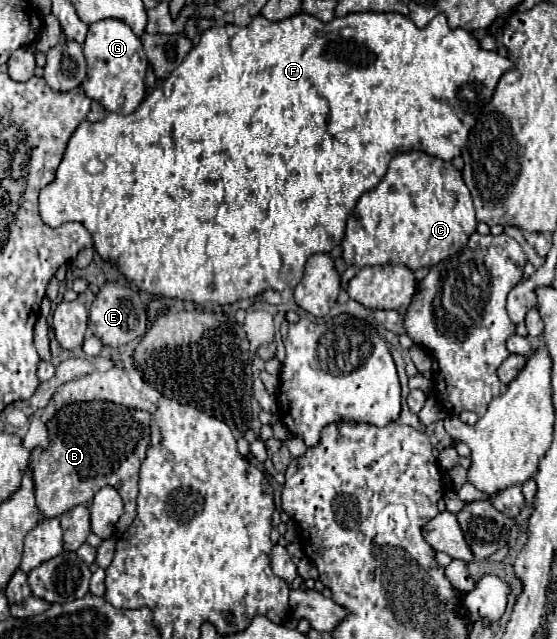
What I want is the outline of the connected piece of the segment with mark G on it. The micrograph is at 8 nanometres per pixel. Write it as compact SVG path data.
M102 19L88 27L84 55L88 63L88 75L82 81L84 93L100 103L106 111L128 115L144 99L144 75L148 69L148 59L142 49L142 41L132 33L132 29L120 19Z

